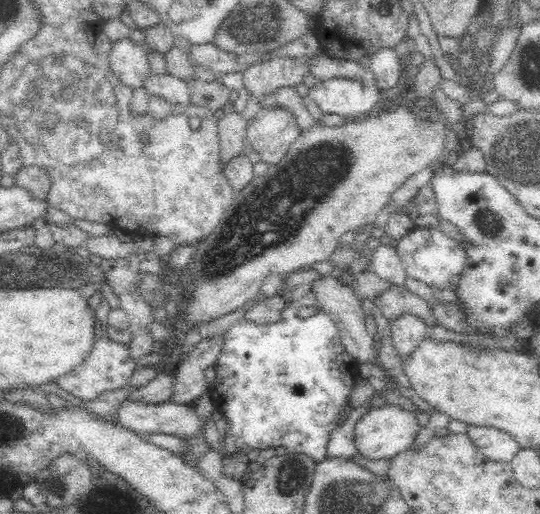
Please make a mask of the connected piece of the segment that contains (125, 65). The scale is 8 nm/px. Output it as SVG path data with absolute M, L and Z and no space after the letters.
M125 37L112 42L109 55L110 68L128 91L143 87L143 79L150 71L147 56L141 44L137 44L131 38Z

